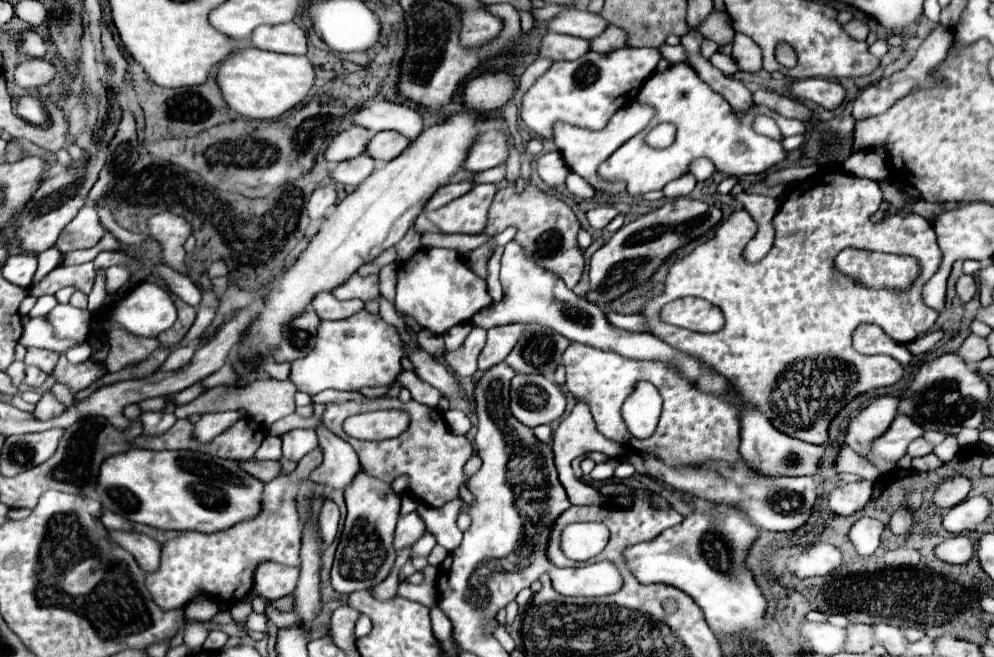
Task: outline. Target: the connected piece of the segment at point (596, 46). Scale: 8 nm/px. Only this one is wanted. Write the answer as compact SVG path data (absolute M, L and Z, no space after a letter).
M612 25L612 27L606 29L600 37L592 39L592 51L610 53L610 51L616 51L616 49L626 47L626 41L628 41L628 39L626 39L626 31Z

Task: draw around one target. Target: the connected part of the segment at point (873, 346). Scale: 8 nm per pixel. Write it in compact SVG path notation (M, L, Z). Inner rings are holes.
M860 325L854 333L854 349L864 355L888 355L900 361L902 365L908 365L912 361L912 353L906 349L906 345L900 345L892 341L880 327L876 325Z

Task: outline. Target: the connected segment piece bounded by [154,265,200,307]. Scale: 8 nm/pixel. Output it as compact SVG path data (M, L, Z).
M166 265L156 267L154 275L162 277L166 281L166 285L172 289L172 293L176 293L184 303L188 303L192 307L198 307L198 303L200 303L200 289L188 277L176 273L174 269L170 269Z

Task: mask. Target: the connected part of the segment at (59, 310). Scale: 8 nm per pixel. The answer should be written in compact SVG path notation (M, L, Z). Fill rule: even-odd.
M56 305L48 313L48 319L54 325L57 337L72 338L82 342L90 333L90 311L88 309L76 309L72 305Z

